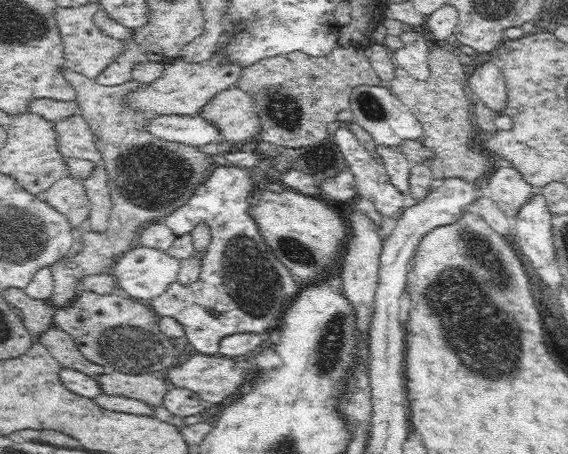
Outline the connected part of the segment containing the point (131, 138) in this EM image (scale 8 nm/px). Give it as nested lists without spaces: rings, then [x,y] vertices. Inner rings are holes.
[[[65,68],[64,76],[76,90],[75,99],[87,124],[95,133],[102,159],[99,164],[108,174],[108,186],[112,198],[112,211],[105,232],[83,230],[79,252],[58,265],[51,263],[54,281],[49,301],[62,307],[76,298],[74,284],[91,273],[110,271],[115,259],[137,239],[139,231],[153,220],[161,220],[166,214],[179,208],[192,192],[205,180],[204,171],[212,168],[209,156],[197,147],[161,139],[146,130],[155,118],[153,113],[137,112],[125,100],[127,94],[146,84],[128,80],[113,86],[98,84],[95,79]]]

